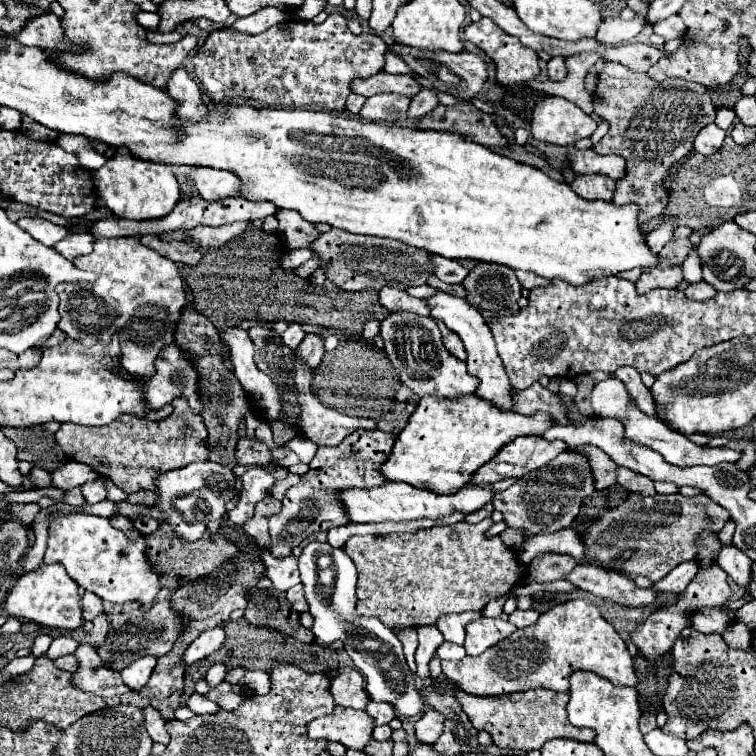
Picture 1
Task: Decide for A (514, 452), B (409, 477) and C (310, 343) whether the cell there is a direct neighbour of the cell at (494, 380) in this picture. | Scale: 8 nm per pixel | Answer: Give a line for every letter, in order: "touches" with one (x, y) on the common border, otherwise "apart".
A: apart
B: touches (493, 404)
C: apart

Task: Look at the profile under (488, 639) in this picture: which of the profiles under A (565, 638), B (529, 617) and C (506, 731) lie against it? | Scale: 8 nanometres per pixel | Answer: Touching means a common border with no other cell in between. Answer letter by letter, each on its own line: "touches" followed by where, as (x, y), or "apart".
A: touches (493, 645)
B: touches (512, 623)
C: apart

